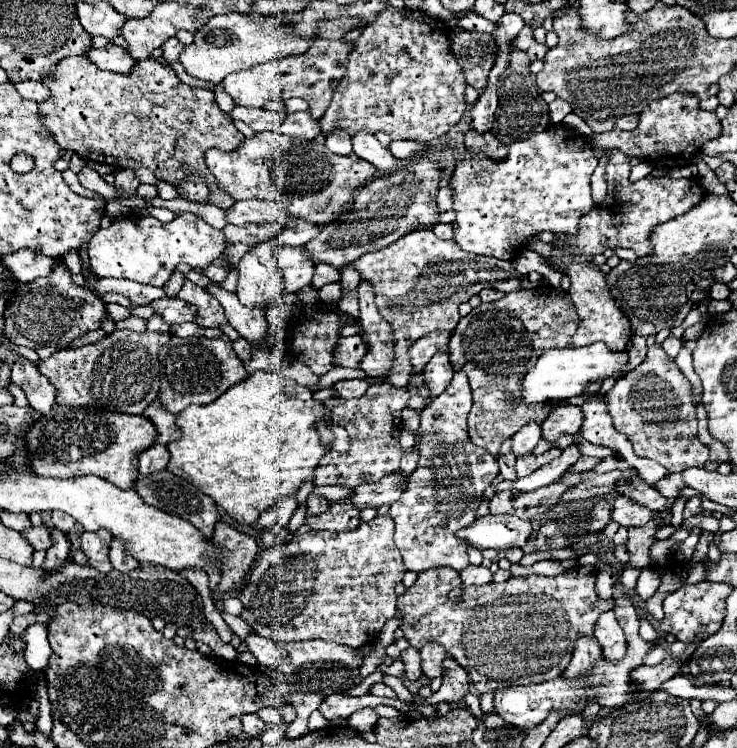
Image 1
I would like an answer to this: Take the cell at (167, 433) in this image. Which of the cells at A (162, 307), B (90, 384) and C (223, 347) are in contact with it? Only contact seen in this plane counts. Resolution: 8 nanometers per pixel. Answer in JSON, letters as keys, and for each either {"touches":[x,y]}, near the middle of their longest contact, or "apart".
{"A":"apart","B":{"touches":[149,405]},"C":{"touches":[165,408]}}

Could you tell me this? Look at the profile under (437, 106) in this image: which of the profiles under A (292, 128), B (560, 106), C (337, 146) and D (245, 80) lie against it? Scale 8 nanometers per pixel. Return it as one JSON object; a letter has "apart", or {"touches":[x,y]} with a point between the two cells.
{"A":{"touches":[320,126]},"B":"apart","C":{"touches":[342,129]},"D":{"touches":[339,81]}}

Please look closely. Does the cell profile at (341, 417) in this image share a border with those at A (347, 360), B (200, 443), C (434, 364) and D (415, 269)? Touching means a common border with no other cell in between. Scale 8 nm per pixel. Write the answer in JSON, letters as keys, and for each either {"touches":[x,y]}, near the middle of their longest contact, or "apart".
{"A":"apart","B":{"touches":[335,449]},"C":"apart","D":{"touches":[395,386]}}

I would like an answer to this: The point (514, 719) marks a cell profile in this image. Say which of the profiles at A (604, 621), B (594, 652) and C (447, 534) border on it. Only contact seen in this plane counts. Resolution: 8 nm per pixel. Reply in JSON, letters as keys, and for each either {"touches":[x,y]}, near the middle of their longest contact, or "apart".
{"A":{"touches":[624,639]},"B":{"touches":[583,675]},"C":"apart"}

